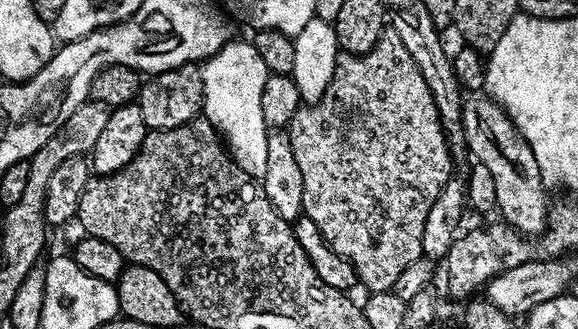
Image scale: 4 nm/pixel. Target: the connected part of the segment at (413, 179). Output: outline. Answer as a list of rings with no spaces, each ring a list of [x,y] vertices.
[[[388,26],[378,38],[374,50],[370,50],[364,56],[340,54],[336,59],[333,77],[330,78],[330,84],[326,86],[321,100],[314,105],[299,108],[286,126],[286,131],[290,138],[290,146],[294,150],[294,159],[298,162],[298,170],[302,170],[303,215],[309,216],[316,229],[322,234],[324,241],[339,256],[346,258],[354,266],[357,281],[361,285],[365,284],[369,293],[395,289],[402,270],[406,270],[421,259],[422,232],[426,230],[426,214],[430,214],[430,206],[434,206],[434,198],[438,198],[438,194],[454,176],[452,151],[448,148],[448,138],[444,135],[444,127],[438,110],[434,106],[430,86],[426,86],[426,78],[422,78],[422,70],[418,70],[414,58],[410,58],[410,50],[402,46],[402,38],[398,38],[396,31]]]

